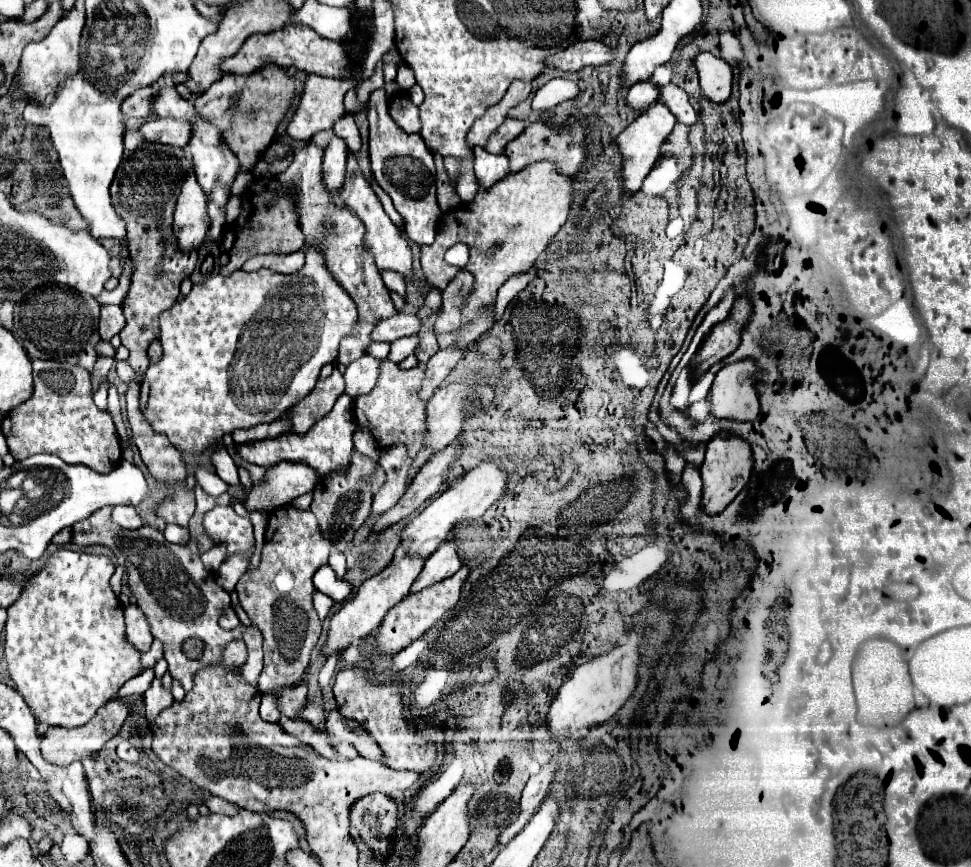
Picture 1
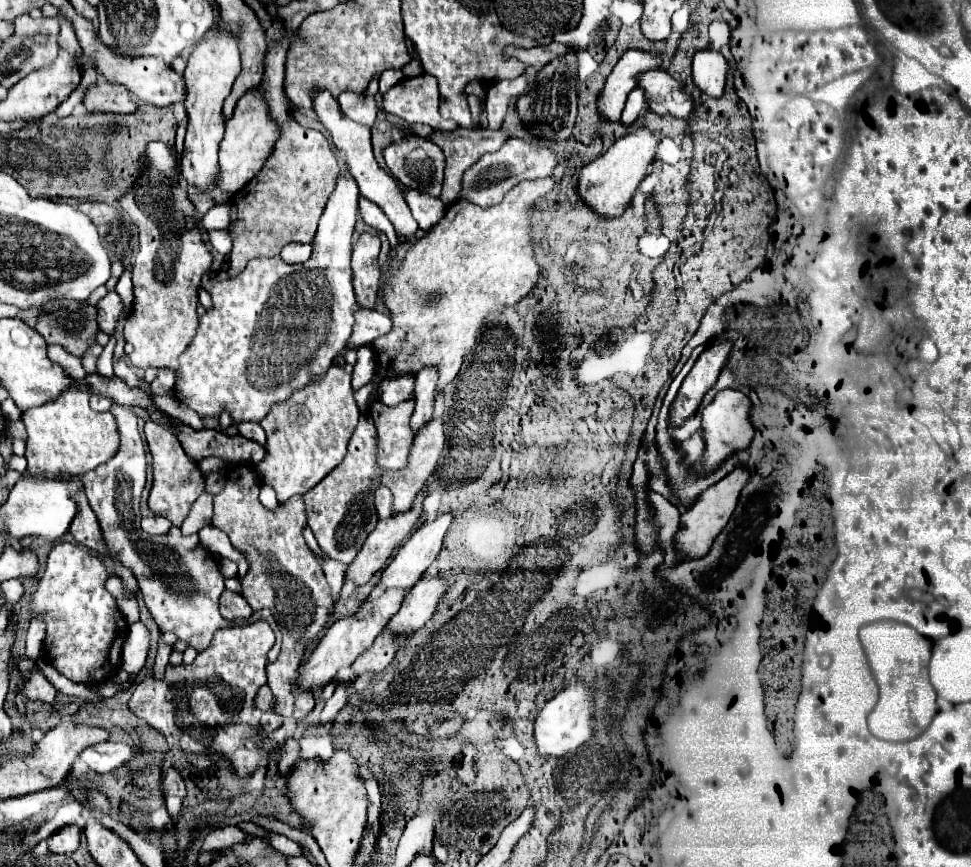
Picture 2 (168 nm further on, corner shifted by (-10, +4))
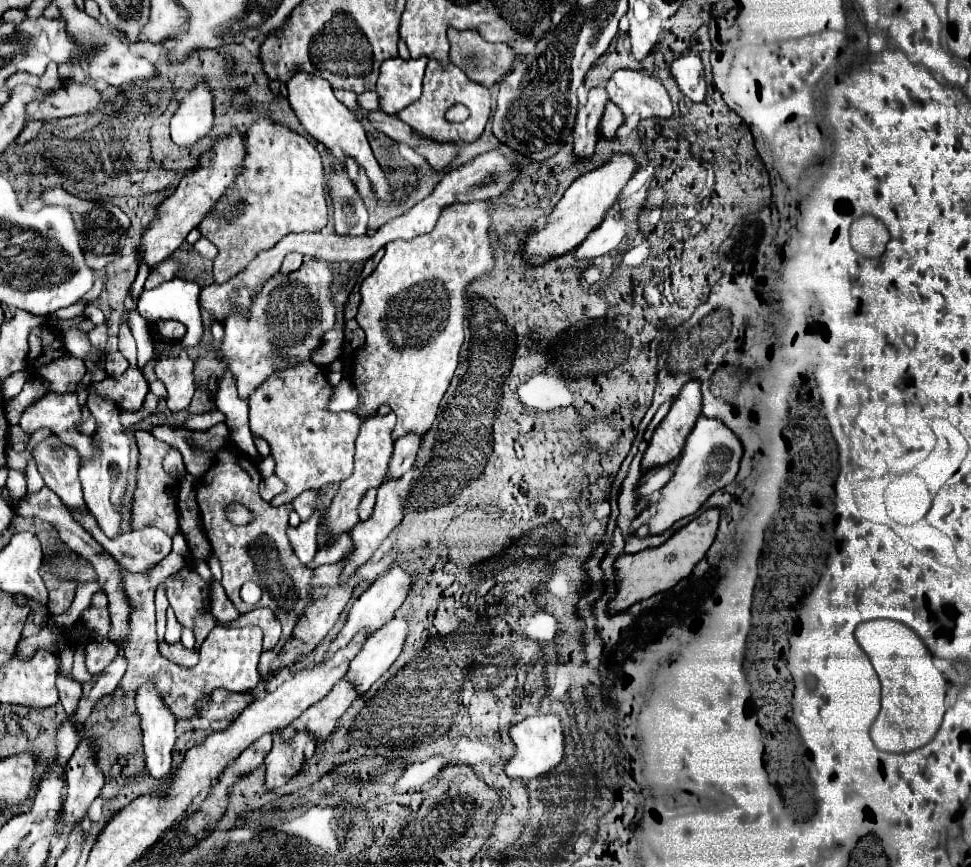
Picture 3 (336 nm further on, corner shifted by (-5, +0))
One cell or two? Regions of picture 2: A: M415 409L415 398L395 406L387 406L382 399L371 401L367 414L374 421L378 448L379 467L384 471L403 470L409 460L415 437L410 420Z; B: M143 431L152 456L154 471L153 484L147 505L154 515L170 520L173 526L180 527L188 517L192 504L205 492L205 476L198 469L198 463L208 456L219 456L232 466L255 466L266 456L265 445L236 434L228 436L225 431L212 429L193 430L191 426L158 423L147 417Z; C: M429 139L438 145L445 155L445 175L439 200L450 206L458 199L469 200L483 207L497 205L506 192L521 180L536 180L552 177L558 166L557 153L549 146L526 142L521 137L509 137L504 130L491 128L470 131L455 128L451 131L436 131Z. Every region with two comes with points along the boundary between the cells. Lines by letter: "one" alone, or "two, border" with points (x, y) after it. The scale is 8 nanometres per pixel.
A: one
B: two, border (173, 424), (172, 427), (176, 432), (177, 440), (197, 463)
C: two, border (508, 138), (495, 151), (482, 155), (462, 174), (459, 198)

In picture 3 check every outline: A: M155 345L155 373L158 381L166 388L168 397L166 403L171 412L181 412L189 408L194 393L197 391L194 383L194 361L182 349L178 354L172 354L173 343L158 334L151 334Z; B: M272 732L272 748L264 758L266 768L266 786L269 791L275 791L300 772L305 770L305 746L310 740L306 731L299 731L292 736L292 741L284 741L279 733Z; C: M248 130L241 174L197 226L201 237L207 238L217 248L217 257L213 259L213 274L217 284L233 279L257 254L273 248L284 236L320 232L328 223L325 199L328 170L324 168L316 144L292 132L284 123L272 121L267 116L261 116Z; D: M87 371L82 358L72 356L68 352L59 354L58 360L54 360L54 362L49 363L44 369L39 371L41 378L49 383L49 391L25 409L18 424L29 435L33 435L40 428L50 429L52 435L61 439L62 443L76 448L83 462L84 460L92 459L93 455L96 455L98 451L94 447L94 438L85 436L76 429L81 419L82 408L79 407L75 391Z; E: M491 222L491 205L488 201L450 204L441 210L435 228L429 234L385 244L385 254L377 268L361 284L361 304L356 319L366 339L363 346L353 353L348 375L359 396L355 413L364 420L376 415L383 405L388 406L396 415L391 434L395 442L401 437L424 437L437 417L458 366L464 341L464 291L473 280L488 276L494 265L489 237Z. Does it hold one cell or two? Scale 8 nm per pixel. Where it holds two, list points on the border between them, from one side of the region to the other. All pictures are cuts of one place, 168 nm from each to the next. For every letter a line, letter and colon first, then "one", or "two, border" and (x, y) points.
A: one
B: one
C: one
D: two, border (47, 391), (59, 394), (74, 394)
E: one

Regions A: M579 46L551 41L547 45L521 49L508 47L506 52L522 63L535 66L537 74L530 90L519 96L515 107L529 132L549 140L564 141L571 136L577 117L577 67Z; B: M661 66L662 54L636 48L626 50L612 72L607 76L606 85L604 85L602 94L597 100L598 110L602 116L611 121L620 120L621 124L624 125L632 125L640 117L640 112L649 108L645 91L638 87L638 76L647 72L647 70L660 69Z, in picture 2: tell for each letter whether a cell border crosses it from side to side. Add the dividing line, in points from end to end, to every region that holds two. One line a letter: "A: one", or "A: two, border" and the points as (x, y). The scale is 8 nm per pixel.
A: two, border (577, 53), (571, 52), (565, 56), (555, 57), (539, 71)
B: two, border (637, 87), (626, 97), (620, 119)

